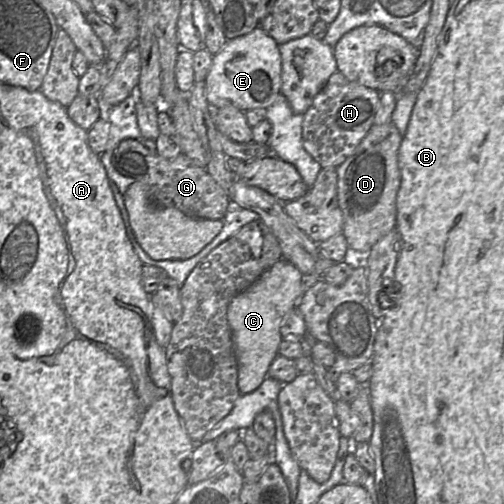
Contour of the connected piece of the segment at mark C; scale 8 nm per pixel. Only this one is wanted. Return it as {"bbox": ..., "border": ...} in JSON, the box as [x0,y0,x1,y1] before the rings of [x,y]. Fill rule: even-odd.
{"bbox":[227,258,303,394],"border":[[[281,258],[247,289],[235,296],[227,308],[227,320],[238,366],[237,385],[241,394],[256,390],[267,377],[282,341],[280,328],[287,313],[303,295],[303,274]]]}

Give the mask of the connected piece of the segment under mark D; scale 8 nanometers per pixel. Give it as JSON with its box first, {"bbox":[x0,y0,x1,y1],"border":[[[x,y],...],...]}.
{"bbox":[336,122,402,253],"border":[[[392,122],[373,124],[354,153],[336,168],[337,197],[344,218],[343,234],[351,253],[370,253],[374,244],[396,228],[396,198],[401,185],[398,152],[402,139]]]}

